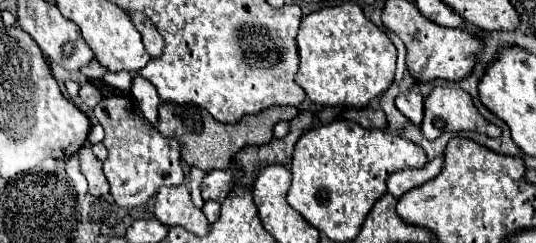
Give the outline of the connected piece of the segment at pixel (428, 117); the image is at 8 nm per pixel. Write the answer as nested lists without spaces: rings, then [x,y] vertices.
[[[436,87],[424,103],[424,121],[420,125],[426,139],[436,139],[444,131],[478,131],[488,137],[500,137],[502,129],[488,123],[472,103],[472,97],[458,87]]]

